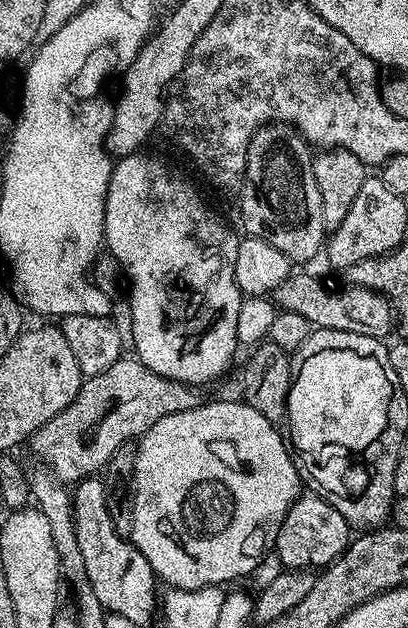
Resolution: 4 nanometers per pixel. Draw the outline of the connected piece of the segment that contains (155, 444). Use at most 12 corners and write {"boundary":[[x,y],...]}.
{"boundary":[[246,401],[138,440],[129,538],[168,588],[250,576],[301,494]]}

